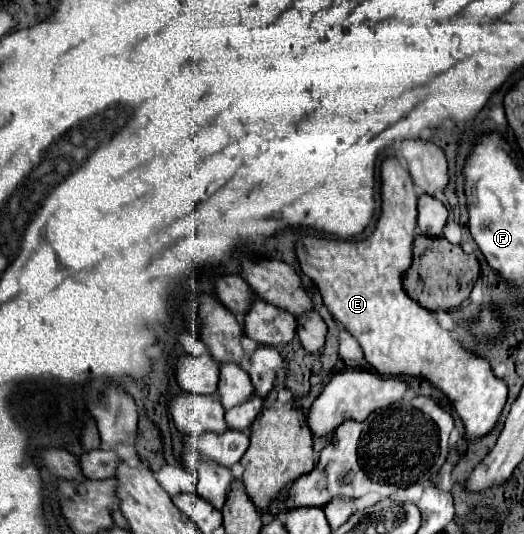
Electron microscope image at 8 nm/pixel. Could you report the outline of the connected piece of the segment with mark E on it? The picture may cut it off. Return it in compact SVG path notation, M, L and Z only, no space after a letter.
M386 158L382 164L382 216L376 230L362 240L324 240L324 238L304 238L296 244L298 260L306 276L310 276L332 316L360 342L366 362L376 368L382 376L414 376L430 382L438 388L456 410L464 424L464 440L474 442L498 424L498 418L508 400L508 386L502 378L496 378L486 356L466 350L458 340L452 338L448 330L438 326L434 314L412 300L404 290L404 274L412 266L412 248L416 238L416 218L418 218L418 192L414 190L410 174L400 166L396 158Z

